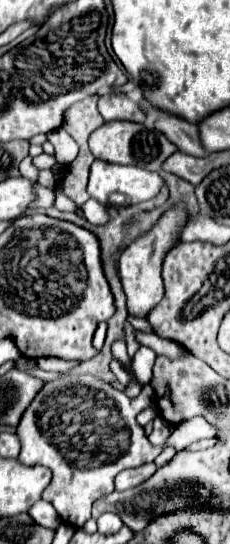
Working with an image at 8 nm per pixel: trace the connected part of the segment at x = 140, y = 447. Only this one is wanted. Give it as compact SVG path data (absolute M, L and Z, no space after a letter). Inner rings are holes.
M62 374L60 378L46 382L26 408L16 428L22 442L18 460L22 464L42 464L52 470L50 486L42 492L42 498L56 508L66 524L82 528L90 518L92 504L100 496L114 492L114 478L122 470L154 462L166 446L182 450L196 440L214 436L214 428L210 428L206 420L188 420L172 430L164 446L152 446L144 428L136 422L136 414L150 406L152 398L154 392L150 386L144 386L140 396L130 400L124 392L100 378ZM96 398L104 398L104 406L98 406Z

